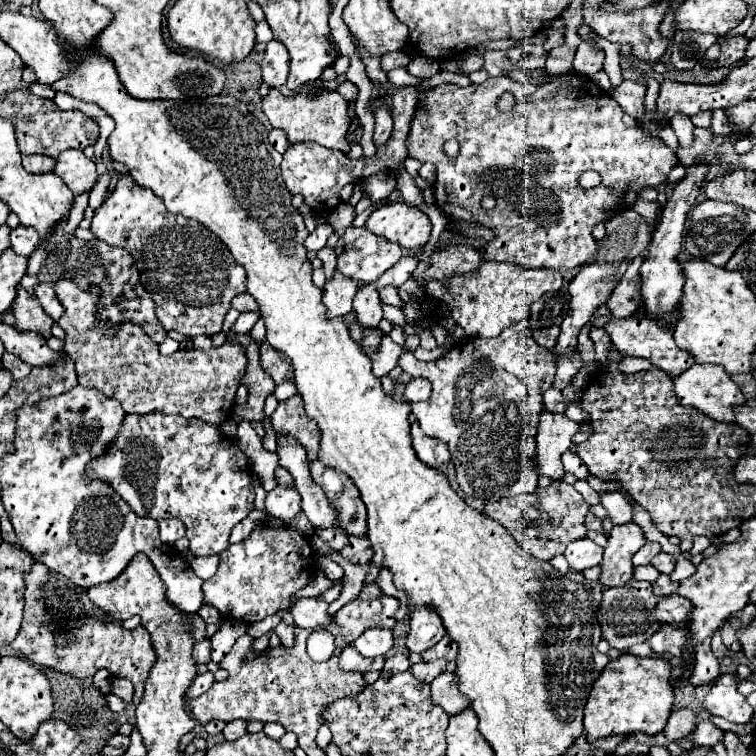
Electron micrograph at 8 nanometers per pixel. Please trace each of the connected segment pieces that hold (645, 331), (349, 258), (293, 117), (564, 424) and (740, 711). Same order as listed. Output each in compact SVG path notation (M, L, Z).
M630 316L630 318L610 318L604 326L604 330L608 332L608 336L612 338L612 344L616 350L630 354L630 356L642 356L648 358L656 368L664 370L670 376L676 376L680 372L684 372L688 366L694 364L694 358L690 354L686 354L686 350L680 350L674 342L672 332L660 328L654 320L650 318L638 318L638 316Z
M350 226L338 240L336 254L338 270L344 276L368 284L376 282L402 258L402 248L396 242L378 238L366 228Z
M270 88L268 96L262 98L262 110L274 128L280 128L286 132L290 144L318 142L332 150L350 152L350 144L346 140L350 118L346 116L346 100L338 92L320 90L320 94L316 94L302 88L294 96L284 96L278 88Z
M540 414L538 434L536 434L536 462L538 462L538 474L548 476L552 480L562 480L564 466L560 462L560 456L570 448L572 436L580 430L576 422L566 418L564 414Z
M720 674L718 680L712 684L708 696L704 698L704 708L710 714L720 716L728 722L746 724L752 718L752 708L746 698L736 690L736 682L736 674Z

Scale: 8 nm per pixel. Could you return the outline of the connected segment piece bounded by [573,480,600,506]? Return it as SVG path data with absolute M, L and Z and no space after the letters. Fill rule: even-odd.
M578 480L573 486L582 494L583 498L590 506L600 504L600 495L589 486L586 480Z

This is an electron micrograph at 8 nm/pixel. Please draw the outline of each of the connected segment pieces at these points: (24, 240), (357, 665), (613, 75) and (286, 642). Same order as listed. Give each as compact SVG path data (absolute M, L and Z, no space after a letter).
M18 226L12 230L10 234L10 244L12 244L12 250L20 256L30 256L32 250L38 246L40 242L40 236L34 228L30 226Z
M346 646L340 654L340 668L344 672L360 672L360 674L366 674L366 672L372 672L372 670L382 670L384 666L384 658L364 658L360 656L352 646Z
M592 30L592 38L596 40L596 44L602 48L602 50L606 50L606 74L610 76L610 82L612 82L612 86L616 86L616 84L620 84L622 80L622 68L620 68L620 44L612 44L612 42L608 42L606 38L602 40L602 38L598 38L598 34L594 34L594 30Z
M280 622L274 630L276 630L276 634L278 634L278 638L280 638L282 646L294 646L296 636L294 636L294 628L292 628L292 626L288 626L288 624Z

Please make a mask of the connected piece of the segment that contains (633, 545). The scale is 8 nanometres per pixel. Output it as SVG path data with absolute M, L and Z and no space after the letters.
M636 522L626 524L614 524L608 532L608 546L604 550L602 560L602 576L600 582L606 588L612 586L624 586L634 572L632 556L638 552L638 548L646 544L644 530Z

